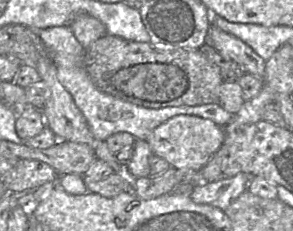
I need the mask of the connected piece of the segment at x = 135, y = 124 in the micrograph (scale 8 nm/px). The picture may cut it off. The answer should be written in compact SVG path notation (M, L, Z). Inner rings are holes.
M69 27L41 30L38 32L38 38L51 53L51 58L57 68L59 81L71 94L97 142L104 141L117 133L129 133L136 140L147 141L155 128L177 115L192 115L209 119L220 127L225 127L233 118L233 114L227 112L218 103L152 109L117 99L95 86L86 70L86 50L78 42Z

